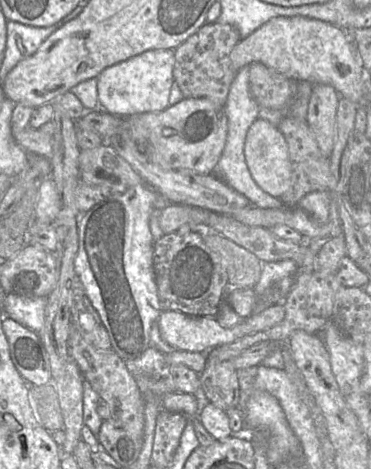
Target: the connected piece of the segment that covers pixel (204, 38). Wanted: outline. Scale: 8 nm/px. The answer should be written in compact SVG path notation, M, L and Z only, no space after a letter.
M205 23L174 50L173 77L184 98L205 98L225 106L231 82L236 75L230 54L240 39L238 31L231 25Z

